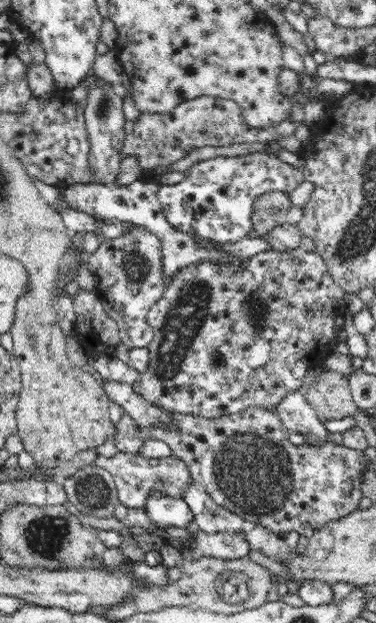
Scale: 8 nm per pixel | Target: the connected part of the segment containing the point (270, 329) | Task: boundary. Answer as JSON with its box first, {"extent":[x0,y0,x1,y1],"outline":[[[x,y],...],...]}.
{"extent":[139,248,347,418],"outline":[[[299,248],[290,252],[270,250],[260,253],[245,259],[245,261],[242,261],[242,265],[236,267],[236,269],[229,269],[228,266],[224,267],[224,264],[208,261],[198,262],[180,269],[179,272],[175,273],[175,276],[171,277],[162,299],[159,299],[150,308],[146,317],[148,324],[154,328],[154,335],[147,347],[150,352],[148,367],[139,378],[142,396],[159,407],[166,407],[183,414],[198,414],[205,418],[219,418],[225,414],[238,413],[252,407],[266,408],[267,410],[276,409],[277,413],[277,405],[284,396],[304,388],[304,375],[310,367],[309,359],[322,357],[322,353],[326,353],[326,349],[335,344],[337,336],[334,334],[334,322],[340,315],[339,306],[347,305],[344,302],[344,293],[345,291],[330,275],[326,262],[320,254],[316,251],[309,253]]]}

